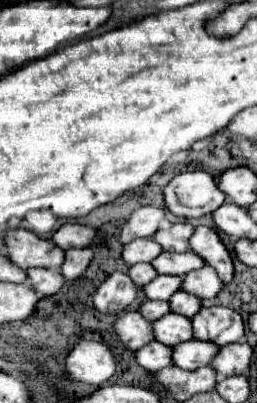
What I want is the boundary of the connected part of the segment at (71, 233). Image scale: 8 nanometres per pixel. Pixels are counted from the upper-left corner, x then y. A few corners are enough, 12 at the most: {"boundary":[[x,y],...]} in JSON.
{"boundary":[[64,224],[52,240],[62,250],[90,246],[96,230]]}

